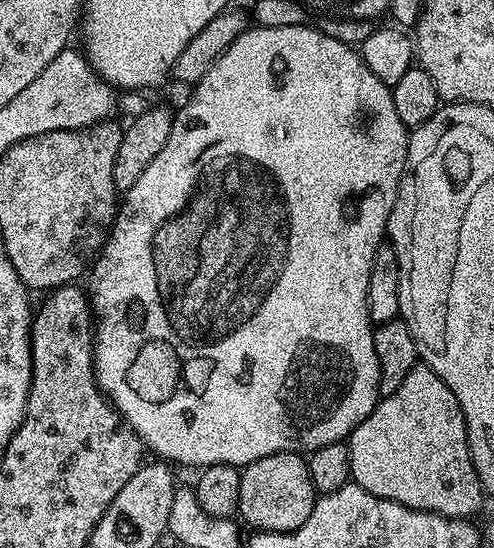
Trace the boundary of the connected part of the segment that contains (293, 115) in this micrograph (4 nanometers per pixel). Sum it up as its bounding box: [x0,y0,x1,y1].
[89,24,408,470]

